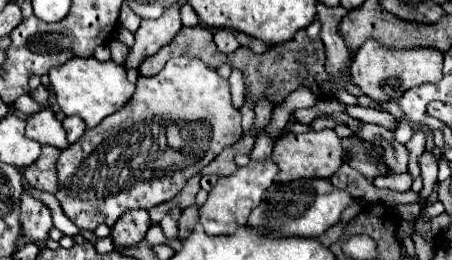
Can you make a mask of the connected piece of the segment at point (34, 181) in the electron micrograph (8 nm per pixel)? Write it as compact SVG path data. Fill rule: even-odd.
M42 146L40 158L24 170L24 178L32 188L50 192L50 194L58 192L58 176L56 176L58 156L60 156L60 150L52 146Z

